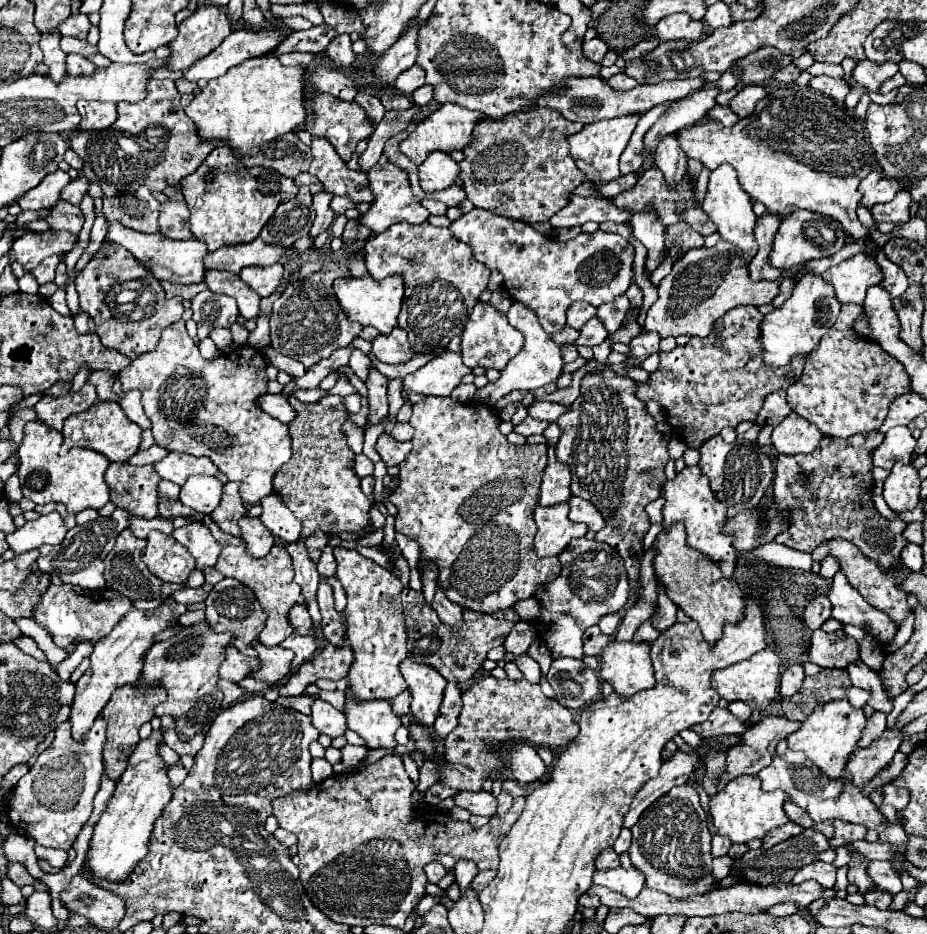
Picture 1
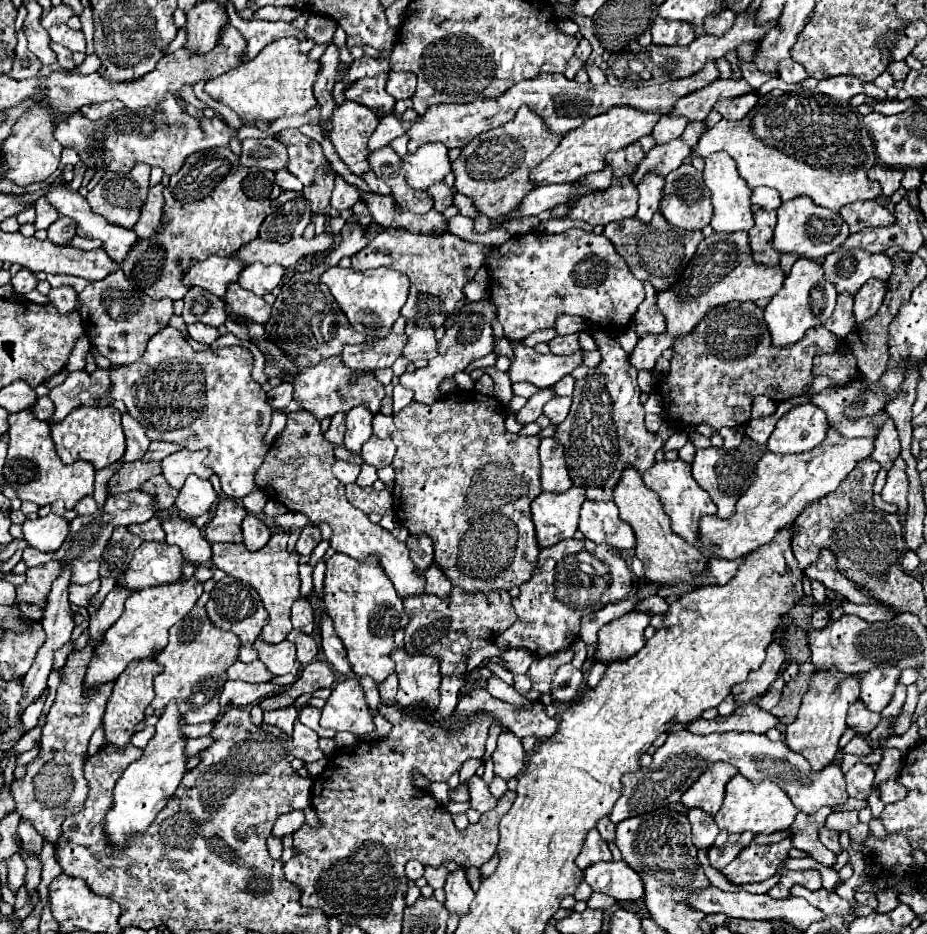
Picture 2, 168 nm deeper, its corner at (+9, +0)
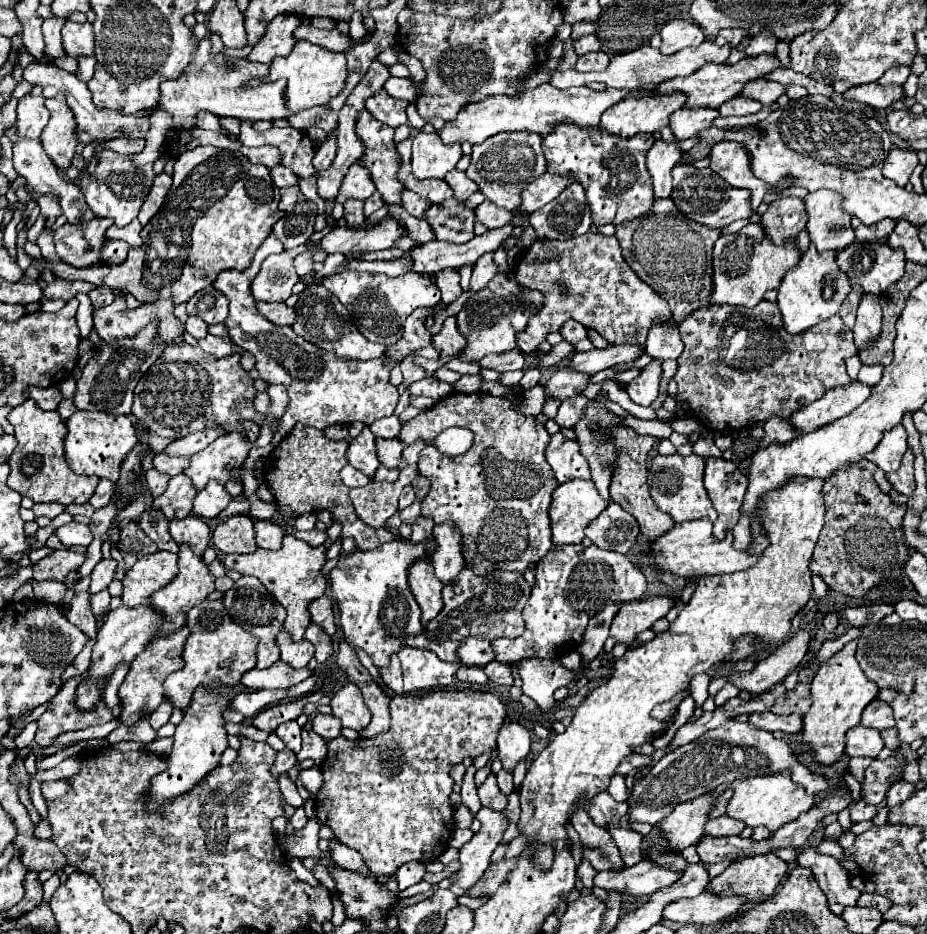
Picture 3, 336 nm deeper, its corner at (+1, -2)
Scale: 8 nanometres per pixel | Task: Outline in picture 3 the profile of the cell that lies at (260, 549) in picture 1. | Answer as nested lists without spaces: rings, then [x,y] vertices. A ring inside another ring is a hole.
[[[256,520],[254,522],[254,530],[256,530],[258,548],[267,550],[278,550],[281,548],[284,530],[278,524],[272,524],[268,520]]]

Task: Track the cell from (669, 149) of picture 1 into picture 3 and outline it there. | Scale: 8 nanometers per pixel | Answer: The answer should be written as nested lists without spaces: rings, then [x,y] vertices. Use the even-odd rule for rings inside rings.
[[[680,108],[670,116],[670,128],[678,140],[694,138],[698,132],[710,128],[716,116],[720,116],[720,112],[712,108]]]

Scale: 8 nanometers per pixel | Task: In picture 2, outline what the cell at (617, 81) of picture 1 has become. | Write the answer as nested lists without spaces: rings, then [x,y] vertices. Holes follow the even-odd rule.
[[[584,62],[582,70],[586,70],[586,74],[588,74],[590,82],[594,82],[594,84],[606,84],[604,72],[602,72],[602,70],[598,68],[598,66],[594,66],[594,64],[588,64],[588,62]]]

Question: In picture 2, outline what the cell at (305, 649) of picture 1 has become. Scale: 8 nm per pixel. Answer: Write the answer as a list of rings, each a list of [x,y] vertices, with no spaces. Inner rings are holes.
[[[292,630],[292,632],[288,634],[288,640],[290,640],[290,642],[296,642],[296,646],[298,646],[296,658],[298,658],[298,662],[300,662],[302,666],[310,664],[310,662],[316,658],[318,648],[316,648],[316,642],[314,642],[312,636],[308,636],[308,634],[300,632],[300,630]]]

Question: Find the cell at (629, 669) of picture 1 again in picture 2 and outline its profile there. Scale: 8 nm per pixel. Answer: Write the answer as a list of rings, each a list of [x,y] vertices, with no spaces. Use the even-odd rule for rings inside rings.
[[[628,612],[598,632],[596,660],[614,662],[618,658],[630,658],[644,646],[644,628],[650,624],[650,614],[646,612]]]

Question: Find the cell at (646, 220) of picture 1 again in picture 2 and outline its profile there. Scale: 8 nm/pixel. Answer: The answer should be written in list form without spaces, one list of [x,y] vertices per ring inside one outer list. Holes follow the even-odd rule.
[[[646,172],[638,184],[638,190],[640,190],[640,208],[636,218],[640,218],[642,222],[650,222],[652,214],[658,210],[660,200],[664,196],[664,178],[654,172]]]

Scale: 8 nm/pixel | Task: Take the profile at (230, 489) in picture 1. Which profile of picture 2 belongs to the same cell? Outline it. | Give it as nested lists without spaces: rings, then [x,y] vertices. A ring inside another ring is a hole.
[[[220,500],[216,506],[216,516],[206,524],[204,536],[210,544],[216,542],[242,542],[242,520],[246,518],[246,508],[236,500]]]

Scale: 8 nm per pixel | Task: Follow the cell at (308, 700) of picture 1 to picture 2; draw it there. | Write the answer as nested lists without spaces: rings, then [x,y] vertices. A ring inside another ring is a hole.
[[[288,706],[288,708],[284,708],[284,710],[272,710],[272,712],[264,714],[264,724],[276,726],[276,728],[280,728],[284,734],[292,736],[292,724],[294,724],[296,716],[298,716],[298,710],[296,710],[294,706]]]

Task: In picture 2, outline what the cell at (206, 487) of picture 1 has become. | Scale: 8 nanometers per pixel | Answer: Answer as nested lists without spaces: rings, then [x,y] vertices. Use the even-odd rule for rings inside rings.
[[[188,476],[186,484],[182,486],[178,498],[176,498],[176,508],[180,512],[186,512],[188,518],[202,516],[212,508],[216,502],[218,494],[214,492],[212,484],[208,480],[200,480],[198,476]]]

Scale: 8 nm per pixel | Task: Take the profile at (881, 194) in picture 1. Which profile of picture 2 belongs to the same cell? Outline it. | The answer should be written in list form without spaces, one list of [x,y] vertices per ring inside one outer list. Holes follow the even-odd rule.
[[[878,162],[872,170],[868,170],[868,176],[876,178],[880,182],[880,186],[882,186],[884,196],[890,198],[900,188],[900,180],[904,176],[904,170],[900,170],[900,168],[888,168],[888,166],[884,166],[884,164]]]

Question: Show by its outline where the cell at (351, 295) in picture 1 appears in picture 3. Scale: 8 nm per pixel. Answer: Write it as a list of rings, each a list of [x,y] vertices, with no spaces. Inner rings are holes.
[[[342,270],[322,280],[322,284],[338,296],[338,300],[350,312],[356,328],[370,340],[384,346],[394,344],[402,336],[404,320],[416,308],[432,308],[440,302],[440,290],[434,280],[420,276],[416,272],[406,272],[396,278],[384,274],[370,274],[370,272],[350,272]]]

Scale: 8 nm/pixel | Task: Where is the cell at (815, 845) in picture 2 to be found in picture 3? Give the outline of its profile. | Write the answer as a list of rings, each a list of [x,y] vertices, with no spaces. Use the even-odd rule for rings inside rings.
[[[806,846],[798,854],[798,864],[814,872],[820,888],[824,888],[828,906],[836,916],[842,914],[844,906],[856,906],[860,890],[850,884],[850,872],[844,870],[834,856],[820,854],[816,846]]]

